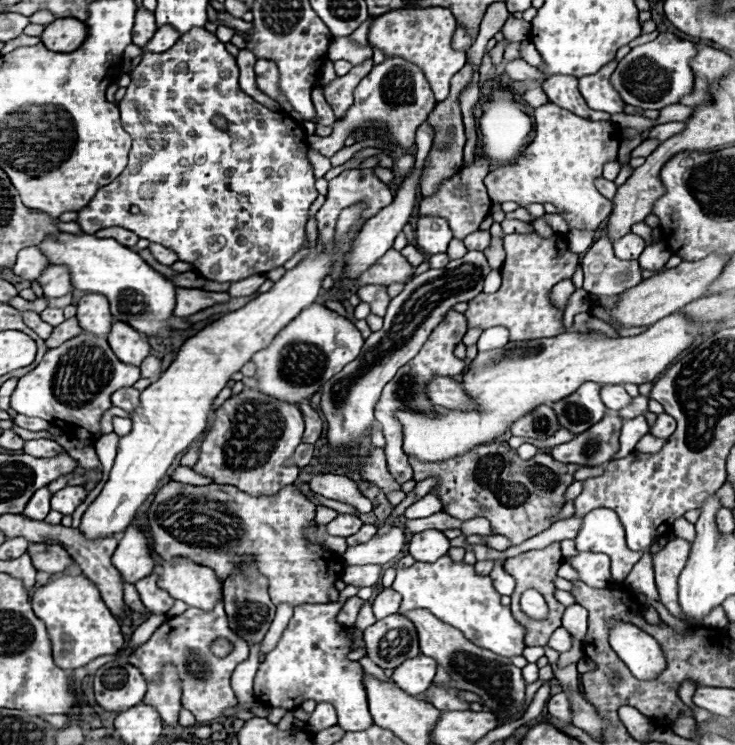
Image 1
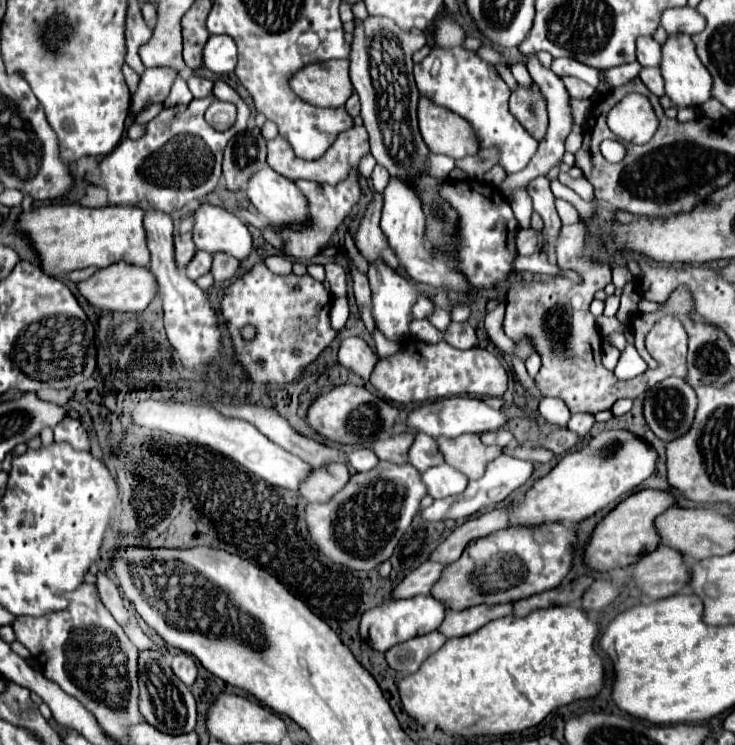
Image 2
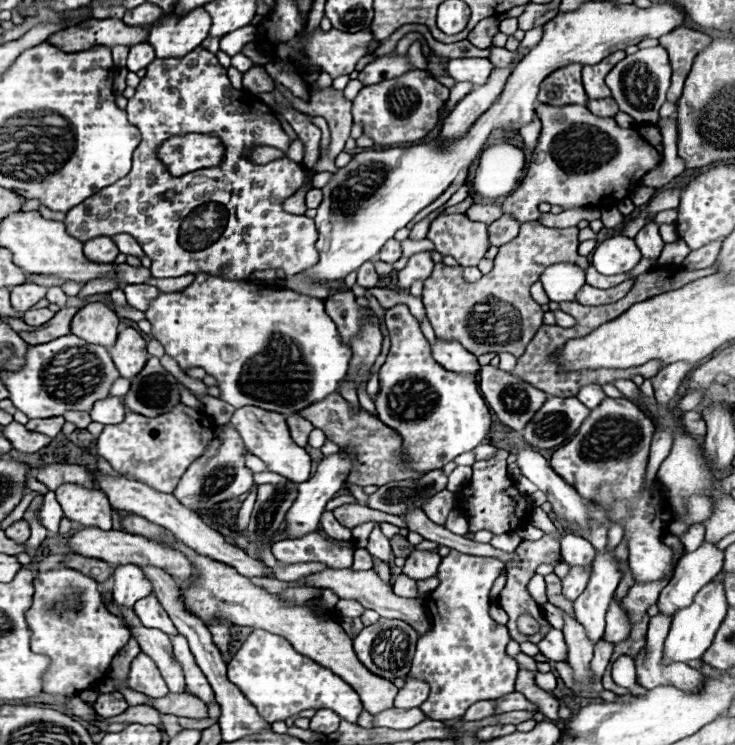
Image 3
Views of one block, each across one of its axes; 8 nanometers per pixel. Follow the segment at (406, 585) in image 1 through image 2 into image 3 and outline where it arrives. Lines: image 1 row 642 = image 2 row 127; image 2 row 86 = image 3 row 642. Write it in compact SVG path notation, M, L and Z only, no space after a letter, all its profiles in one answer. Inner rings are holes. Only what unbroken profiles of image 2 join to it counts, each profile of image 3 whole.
M450 550L448 556L442 558L436 578L440 580L438 588L432 590L426 598L426 608L434 616L434 628L418 638L416 654L412 660L410 676L422 678L430 684L430 696L420 706L420 710L432 720L452 720L462 718L466 710L478 700L496 700L514 690L518 664L514 658L506 654L506 644L510 640L508 628L496 624L490 616L490 588L494 580L500 576L504 564L486 556L470 556L462 552Z

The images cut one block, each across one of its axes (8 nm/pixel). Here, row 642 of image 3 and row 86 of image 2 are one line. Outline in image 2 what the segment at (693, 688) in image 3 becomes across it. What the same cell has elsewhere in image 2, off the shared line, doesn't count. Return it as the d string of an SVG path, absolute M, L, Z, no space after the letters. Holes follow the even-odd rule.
M642 68L638 76L640 76L640 80L646 84L646 88L648 88L652 94L664 96L664 80L662 80L658 68Z

